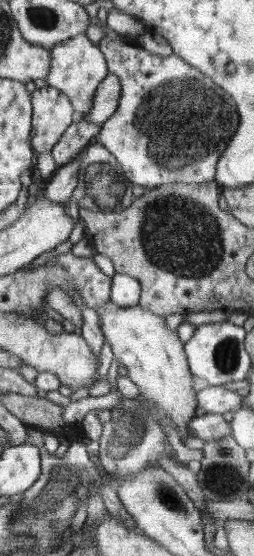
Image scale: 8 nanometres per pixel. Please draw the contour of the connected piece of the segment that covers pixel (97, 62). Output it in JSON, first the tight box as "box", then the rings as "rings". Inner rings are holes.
{"box":[47,31,109,120],"rings":[[[86,31],[75,38],[55,45],[51,51],[52,69],[48,74],[47,82],[64,92],[71,99],[78,119],[85,120],[95,102],[97,89],[109,75],[108,59],[104,51],[100,49],[100,45],[89,40]]]}

